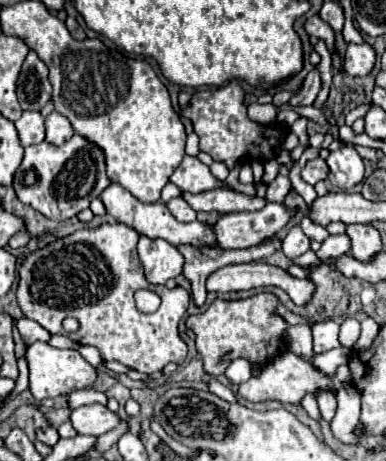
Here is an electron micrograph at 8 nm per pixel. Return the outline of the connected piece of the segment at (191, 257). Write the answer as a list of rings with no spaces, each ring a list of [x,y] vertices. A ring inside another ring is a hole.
[[[268,237],[260,245],[252,245],[246,249],[222,249],[222,247],[190,247],[182,245],[178,247],[180,253],[186,257],[184,263],[184,275],[192,283],[192,299],[196,307],[202,307],[206,301],[206,277],[212,275],[214,271],[226,267],[226,265],[238,265],[238,263],[250,263],[250,261],[260,261],[262,257],[272,255],[274,251],[280,249],[280,239],[278,237]]]

